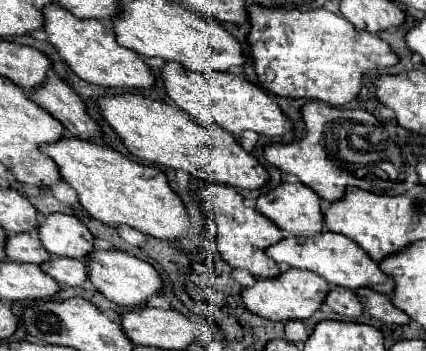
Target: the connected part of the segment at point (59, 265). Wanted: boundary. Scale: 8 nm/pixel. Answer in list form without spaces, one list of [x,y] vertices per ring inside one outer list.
[[[50,258],[48,262],[40,264],[40,268],[52,276],[54,280],[58,280],[64,286],[82,286],[88,280],[88,272],[86,272],[86,264],[82,264],[80,260],[74,258]]]

